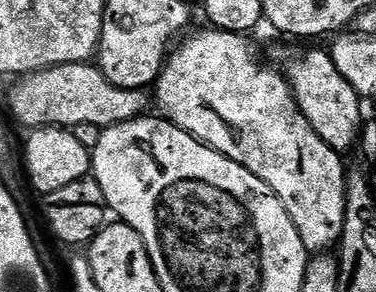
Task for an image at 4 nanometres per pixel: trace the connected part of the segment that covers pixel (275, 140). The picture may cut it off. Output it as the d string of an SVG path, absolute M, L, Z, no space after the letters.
M205 27L205 32L185 35L171 49L164 69L154 85L154 104L161 108L163 119L186 130L216 152L242 165L272 193L281 209L294 222L309 253L320 254L339 241L344 229L346 167L341 153L334 151L306 122L302 110L292 98L292 89L275 67L260 64L256 48L247 35Z

